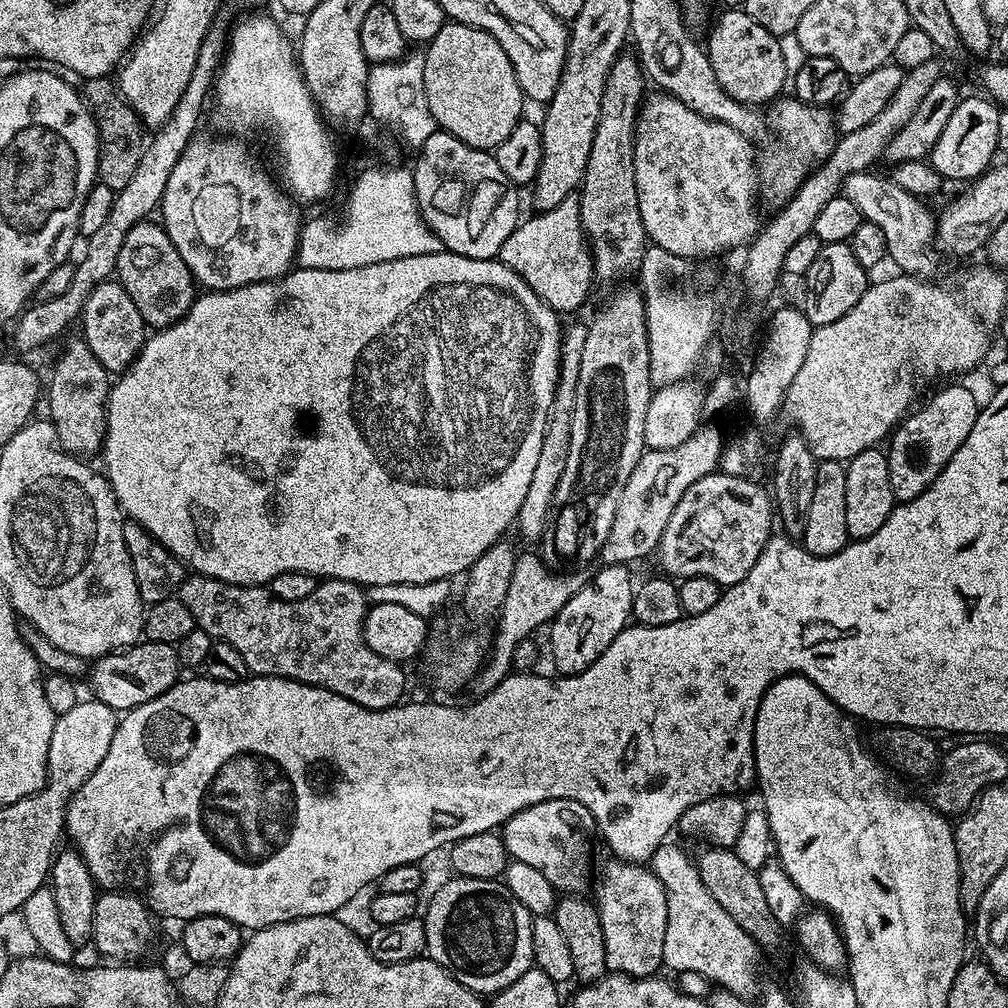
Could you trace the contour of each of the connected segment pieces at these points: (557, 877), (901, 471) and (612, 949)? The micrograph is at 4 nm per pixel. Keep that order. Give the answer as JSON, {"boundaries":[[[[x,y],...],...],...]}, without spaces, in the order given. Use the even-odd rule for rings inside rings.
{"boundaries":[[[[547,800],[538,802],[529,808],[523,808],[518,814],[514,814],[502,825],[502,835],[504,845],[509,857],[518,862],[526,862],[526,866],[534,866],[546,877],[546,882],[550,882],[552,887],[564,894],[584,894],[590,888],[590,876],[588,880],[588,844],[584,841],[584,836],[580,833],[580,828],[576,824],[588,824],[590,817],[588,810],[582,806],[582,802],[573,800]]],[[[952,383],[956,384],[934,393],[891,433],[892,445],[886,448],[886,455],[890,466],[890,490],[894,490],[894,498],[898,502],[918,498],[918,494],[922,494],[922,490],[926,490],[930,482],[938,478],[958,446],[966,442],[966,434],[974,430],[974,422],[981,408],[976,404],[974,394],[970,394],[963,383]]],[[[608,858],[608,861],[600,868],[600,877],[595,877],[594,903],[600,912],[602,922],[602,938],[606,942],[606,966],[608,972],[621,976],[654,976],[661,971],[666,951],[666,892],[662,890],[662,884],[652,873],[651,867],[644,864],[630,864],[626,860]]]]}

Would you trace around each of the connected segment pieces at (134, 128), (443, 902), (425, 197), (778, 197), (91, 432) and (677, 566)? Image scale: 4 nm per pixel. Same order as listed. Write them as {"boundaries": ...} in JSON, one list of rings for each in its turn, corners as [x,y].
{"boundaries":[[[[108,76],[85,79],[82,95],[92,109],[100,134],[100,157],[96,171],[99,183],[110,186],[110,190],[117,193],[130,183],[130,178],[134,178],[134,170],[138,170],[138,162],[142,162],[146,147],[146,129],[136,117],[136,111],[124,100],[119,87],[110,81]]],[[[453,875],[428,900],[428,909],[423,909],[422,919],[426,926],[427,959],[442,966],[462,986],[477,994],[495,994],[500,992],[510,982],[518,982],[522,974],[533,967],[532,943],[532,913],[510,894],[510,890],[500,880],[479,880]]],[[[437,130],[436,132],[430,134],[428,138],[426,138],[423,145],[418,148],[418,154],[420,157],[417,158],[416,164],[414,163],[414,167],[412,168],[412,177],[414,178],[414,190],[416,191],[416,201],[418,202],[418,206],[420,207],[420,213],[422,214],[422,218],[427,224],[430,226],[430,230],[434,230],[434,234],[438,234],[438,238],[443,242],[445,249],[449,252],[453,252],[454,254],[462,254],[466,258],[482,258],[483,260],[490,260],[496,257],[499,257],[500,247],[502,246],[502,242],[506,242],[506,238],[510,238],[510,234],[515,230],[518,221],[521,219],[522,213],[520,213],[520,196],[518,193],[517,185],[512,183],[510,178],[506,178],[506,174],[502,174],[502,166],[498,166],[498,162],[496,161],[495,155],[491,151],[485,150],[483,148],[475,148],[474,146],[466,146],[466,142],[462,142],[458,138],[454,138],[450,135],[449,132],[443,130]]],[[[795,98],[784,99],[777,99],[767,109],[766,124],[776,131],[777,140],[770,141],[761,152],[759,149],[755,161],[759,199],[765,200],[772,210],[781,209],[791,199],[809,173],[827,160],[838,139],[838,125],[827,107],[803,104]]],[[[76,338],[64,348],[64,353],[52,368],[52,381],[46,384],[46,404],[54,430],[60,439],[60,447],[77,458],[92,458],[104,447],[104,435],[108,433],[108,394],[110,373],[94,358],[83,339]]],[[[717,470],[706,478],[698,478],[698,482],[694,482],[694,486],[690,486],[690,490],[682,494],[678,506],[674,506],[674,514],[670,514],[670,522],[666,522],[666,530],[662,530],[660,539],[659,571],[665,577],[685,580],[705,576],[715,584],[727,586],[742,582],[742,578],[750,574],[750,566],[758,562],[758,554],[762,554],[766,542],[774,535],[774,500],[765,485],[763,488],[748,479],[747,475],[731,476]]]]}

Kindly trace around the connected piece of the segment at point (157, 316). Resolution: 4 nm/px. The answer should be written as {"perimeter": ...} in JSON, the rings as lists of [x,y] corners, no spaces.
{"perimeter":[[[151,219],[143,220],[126,234],[126,242],[122,242],[122,251],[118,253],[115,275],[126,294],[134,298],[134,306],[138,306],[145,325],[159,330],[178,323],[187,314],[198,295],[198,285],[186,262],[182,262],[182,254],[178,254],[174,242],[170,242],[163,223],[152,223]]]}

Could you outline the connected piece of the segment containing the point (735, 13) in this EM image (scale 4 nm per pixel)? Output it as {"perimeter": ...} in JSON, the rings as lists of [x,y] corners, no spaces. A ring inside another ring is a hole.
{"perimeter":[[[739,7],[724,12],[716,20],[712,33],[706,40],[706,51],[710,58],[710,66],[714,66],[714,74],[730,94],[738,102],[749,106],[767,105],[781,95],[784,83],[789,83],[790,68],[784,61],[784,48],[781,41],[766,26],[758,26],[754,18],[750,18]]]}

